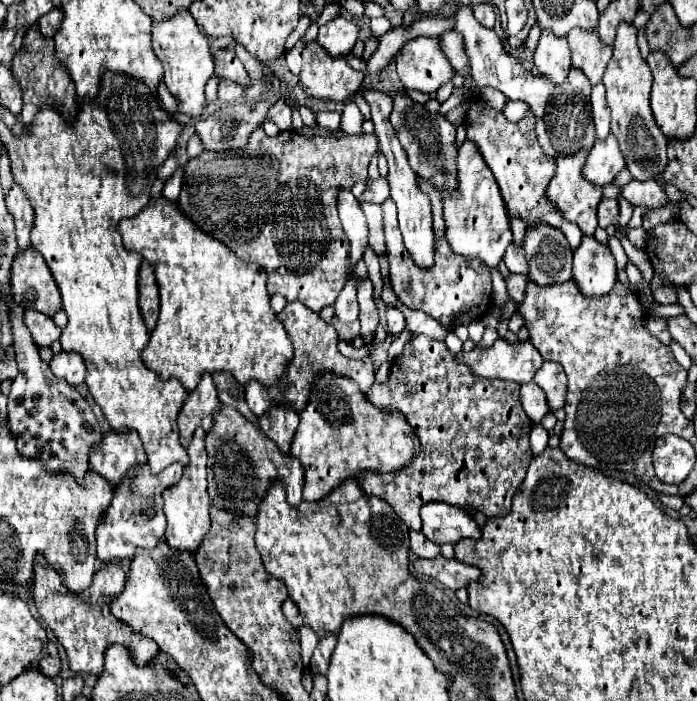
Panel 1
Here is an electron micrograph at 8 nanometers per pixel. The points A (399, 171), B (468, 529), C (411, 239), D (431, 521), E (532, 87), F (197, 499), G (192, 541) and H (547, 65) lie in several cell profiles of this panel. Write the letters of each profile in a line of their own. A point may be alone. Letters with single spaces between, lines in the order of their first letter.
A C
B D
E
F G
H

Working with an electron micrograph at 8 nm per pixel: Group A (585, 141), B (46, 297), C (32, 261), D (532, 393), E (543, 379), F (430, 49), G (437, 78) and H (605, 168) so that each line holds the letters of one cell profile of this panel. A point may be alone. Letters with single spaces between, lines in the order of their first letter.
A
B C
D
E
F G
H

